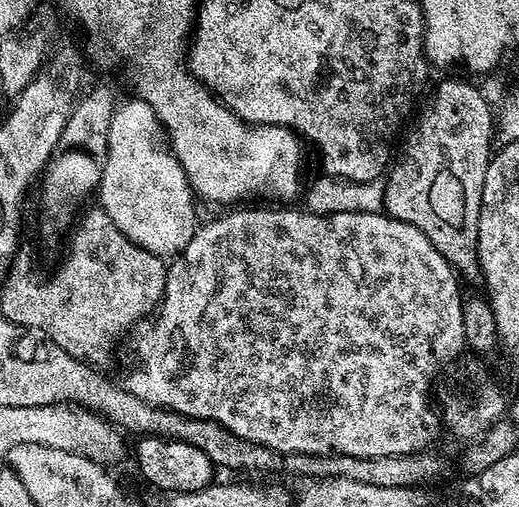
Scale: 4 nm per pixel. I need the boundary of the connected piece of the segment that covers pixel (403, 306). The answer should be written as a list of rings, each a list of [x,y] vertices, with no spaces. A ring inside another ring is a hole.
[[[231,208],[231,209],[228,209],[228,210],[231,210],[231,211],[229,211],[229,212],[228,212],[228,214],[223,214],[223,215],[221,215],[221,216],[220,216],[220,218],[215,218],[215,219],[213,219],[213,220],[212,220],[212,222],[207,222],[207,223],[205,223],[205,221],[204,221],[204,222],[203,222],[203,223],[202,223],[202,225],[200,225],[200,226],[199,226],[199,227],[198,227],[198,230],[197,230],[197,231],[196,231],[196,233],[195,233],[195,235],[194,235],[194,236],[193,236],[193,238],[192,238],[192,239],[191,239],[191,240],[190,240],[190,241],[189,241],[189,244],[188,244],[188,246],[187,246],[187,247],[185,247],[185,248],[184,248],[184,250],[183,250],[183,251],[181,251],[181,252],[180,252],[180,253],[179,253],[179,254],[178,254],[178,255],[177,255],[177,257],[176,257],[176,258],[175,258],[175,259],[174,259],[174,261],[172,261],[172,262],[171,262],[171,263],[170,263],[170,265],[168,265],[168,267],[167,267],[167,279],[166,279],[166,280],[165,280],[165,292],[164,292],[164,293],[163,293],[163,298],[162,298],[162,299],[161,299],[161,301],[159,301],[159,305],[158,305],[158,307],[157,307],[157,309],[156,309],[156,311],[155,311],[155,313],[154,313],[154,315],[153,315],[153,317],[152,317],[152,318],[151,318],[151,319],[150,319],[150,320],[147,320],[147,321],[144,321],[144,322],[143,322],[143,323],[142,323],[142,325],[140,325],[140,326],[139,326],[139,327],[138,327],[138,329],[136,329],[136,330],[135,330],[135,331],[134,331],[134,334],[135,334],[135,333],[136,333],[136,334],[135,334],[135,367],[133,367],[133,368],[132,368],[132,370],[131,370],[131,371],[129,371],[129,372],[128,372],[128,374],[127,374],[127,382],[126,382],[126,381],[125,381],[125,388],[126,388],[126,390],[127,390],[127,391],[128,391],[128,392],[130,392],[130,393],[131,393],[131,394],[132,394],[132,395],[133,395],[133,396],[137,396],[137,400],[143,400],[143,401],[145,401],[145,402],[148,402],[148,403],[149,403],[149,404],[153,404],[153,405],[154,405],[154,406],[160,406],[160,407],[161,407],[161,408],[165,408],[165,409],[166,409],[166,410],[172,410],[172,411],[173,411],[173,412],[179,412],[179,413],[181,413],[181,414],[184,414],[184,415],[185,415],[185,416],[191,416],[191,417],[193,417],[193,418],[200,418],[200,419],[201,419],[201,420],[211,420],[211,421],[213,421],[213,422],[216,422],[216,423],[217,423],[217,424],[219,424],[219,425],[220,425],[220,426],[221,426],[221,428],[225,428],[225,429],[226,429],[226,430],[228,430],[228,431],[229,431],[229,432],[231,432],[231,433],[232,433],[232,434],[233,434],[233,436],[239,436],[239,437],[240,437],[240,438],[241,438],[241,440],[249,440],[249,441],[250,441],[250,442],[252,442],[252,443],[253,443],[253,444],[261,444],[261,445],[262,445],[262,446],[264,446],[264,447],[265,447],[265,448],[269,448],[269,449],[270,449],[270,450],[275,450],[275,451],[277,451],[277,453],[278,453],[278,454],[322,454],[322,455],[324,455],[324,456],[326,456],[326,455],[328,455],[328,454],[344,454],[344,455],[345,455],[345,456],[355,456],[355,457],[357,457],[357,458],[372,458],[372,457],[373,457],[373,456],[397,456],[397,455],[398,455],[398,454],[414,454],[414,453],[416,453],[416,452],[423,452],[423,451],[426,451],[426,450],[427,450],[427,449],[428,449],[428,447],[430,447],[430,446],[427,446],[427,445],[429,445],[429,444],[430,444],[430,442],[431,442],[431,441],[433,441],[433,440],[434,440],[434,438],[435,438],[435,433],[437,433],[437,432],[438,432],[438,430],[441,430],[441,418],[440,418],[440,415],[439,415],[439,414],[438,414],[438,413],[436,413],[436,411],[435,411],[435,414],[434,414],[434,412],[433,412],[433,411],[431,411],[431,402],[432,402],[432,406],[433,406],[433,390],[432,390],[432,394],[431,394],[431,381],[433,381],[433,380],[434,380],[434,378],[435,378],[435,373],[437,373],[437,372],[438,372],[438,370],[439,370],[439,366],[443,366],[443,365],[445,365],[445,364],[446,364],[446,362],[451,362],[451,361],[453,361],[453,360],[454,360],[454,358],[455,358],[455,357],[457,357],[457,356],[458,356],[458,354],[459,354],[459,353],[461,353],[461,352],[462,352],[462,353],[464,353],[464,350],[465,350],[465,343],[464,343],[464,340],[463,340],[463,294],[462,294],[462,293],[461,293],[461,289],[460,289],[460,290],[459,290],[459,285],[461,285],[461,282],[460,282],[460,279],[459,279],[459,278],[458,278],[458,277],[457,277],[457,275],[456,275],[456,273],[455,273],[455,271],[454,271],[454,270],[453,270],[453,269],[452,269],[452,266],[451,266],[451,265],[450,265],[450,263],[448,263],[448,262],[447,262],[447,261],[446,261],[446,260],[445,260],[445,259],[443,259],[443,258],[442,258],[442,255],[441,255],[441,253],[440,253],[440,252],[437,252],[437,249],[435,249],[435,248],[433,248],[433,244],[431,244],[431,243],[430,243],[430,242],[429,242],[429,240],[427,240],[427,239],[426,239],[426,237],[425,237],[425,236],[424,236],[424,235],[423,235],[423,234],[422,234],[422,232],[421,232],[421,231],[419,231],[419,230],[418,230],[418,229],[417,229],[417,228],[415,228],[415,227],[414,227],[414,226],[413,226],[413,224],[409,224],[409,223],[403,223],[403,222],[402,222],[402,221],[401,221],[401,220],[397,220],[397,219],[393,219],[393,218],[390,218],[390,217],[388,217],[388,216],[387,216],[387,214],[385,214],[385,213],[383,213],[383,212],[380,212],[380,213],[378,213],[378,214],[370,214],[370,213],[369,213],[369,212],[337,212],[337,213],[336,213],[336,214],[310,214],[310,212],[308,212],[308,211],[307,211],[307,209],[306,209],[306,208],[298,208],[298,209],[299,209],[299,210],[235,210],[235,209],[239,209],[239,208]]]

